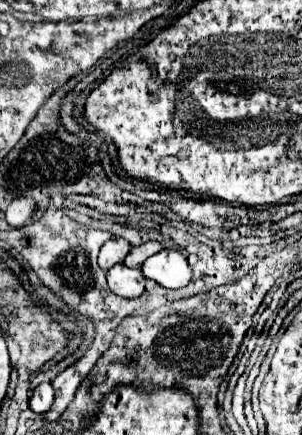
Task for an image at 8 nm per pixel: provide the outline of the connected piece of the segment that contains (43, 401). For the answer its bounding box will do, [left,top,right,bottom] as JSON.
[30,382,54,414]

